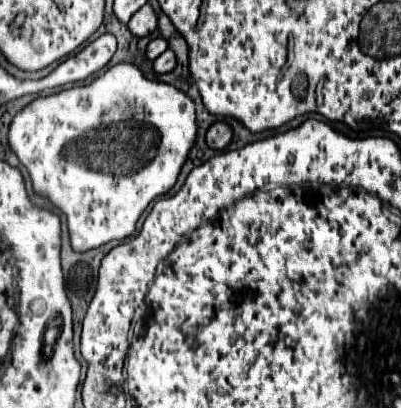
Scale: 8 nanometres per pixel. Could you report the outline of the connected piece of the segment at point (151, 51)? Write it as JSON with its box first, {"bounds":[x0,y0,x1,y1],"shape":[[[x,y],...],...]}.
{"bounds":[147,38,167,60],"shape":[[[155,38],[155,40],[151,40],[149,46],[147,46],[147,58],[149,58],[149,60],[155,60],[155,58],[161,56],[165,50],[167,50],[167,40],[165,40],[165,38]]]}

